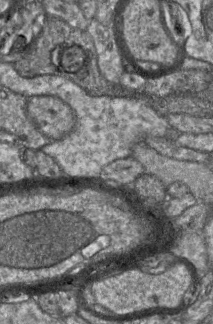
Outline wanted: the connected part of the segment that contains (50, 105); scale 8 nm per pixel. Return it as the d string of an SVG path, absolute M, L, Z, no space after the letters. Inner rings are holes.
M39 95L28 98L27 115L36 127L51 140L59 140L75 126L72 108L55 96Z

